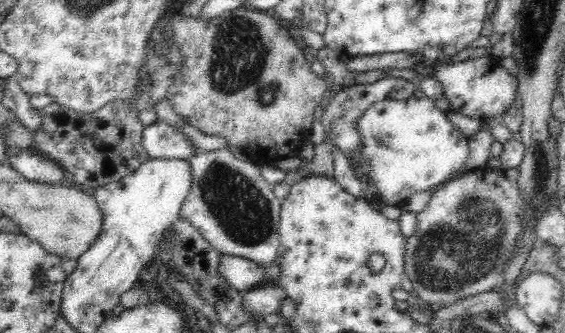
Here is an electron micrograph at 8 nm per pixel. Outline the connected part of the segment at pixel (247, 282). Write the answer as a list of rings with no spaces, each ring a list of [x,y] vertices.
[[[222,253],[219,254],[217,273],[219,273],[219,277],[223,277],[229,285],[239,292],[251,290],[263,278],[267,278],[270,282],[279,280],[279,267],[277,267],[276,262],[266,269],[261,269],[259,265],[246,258]]]

